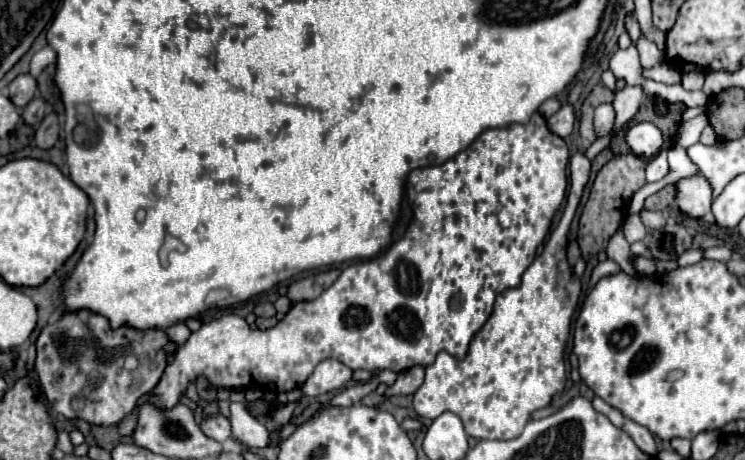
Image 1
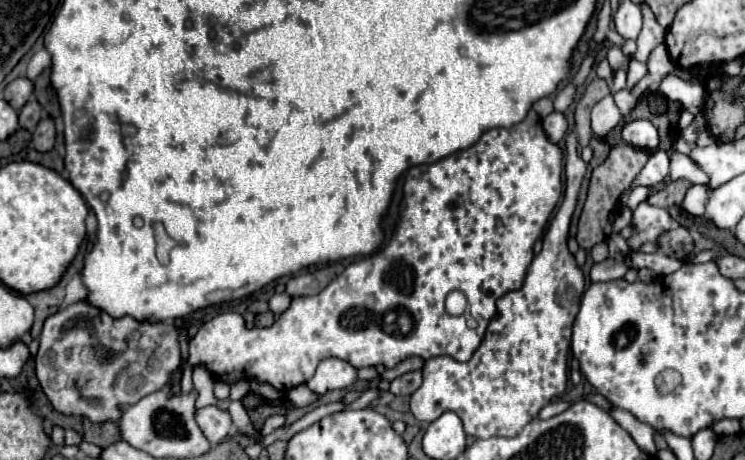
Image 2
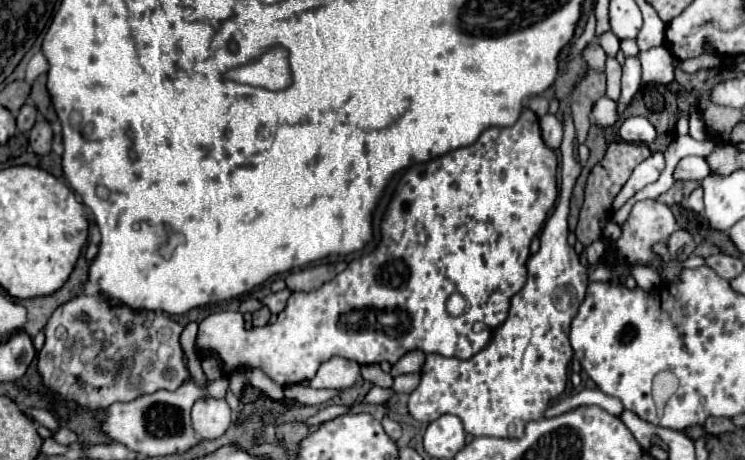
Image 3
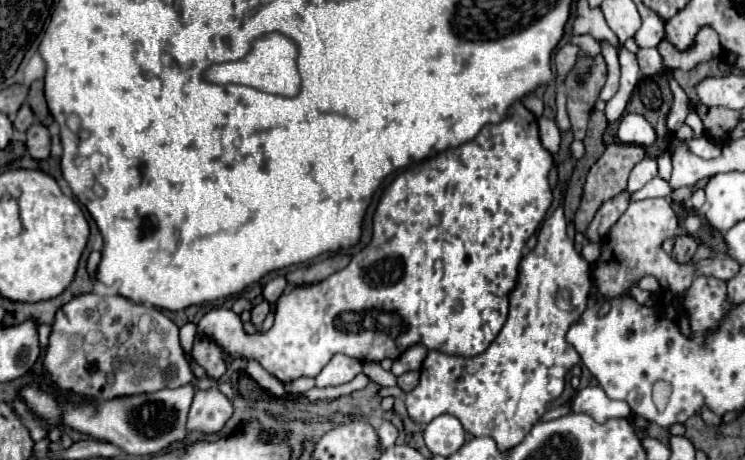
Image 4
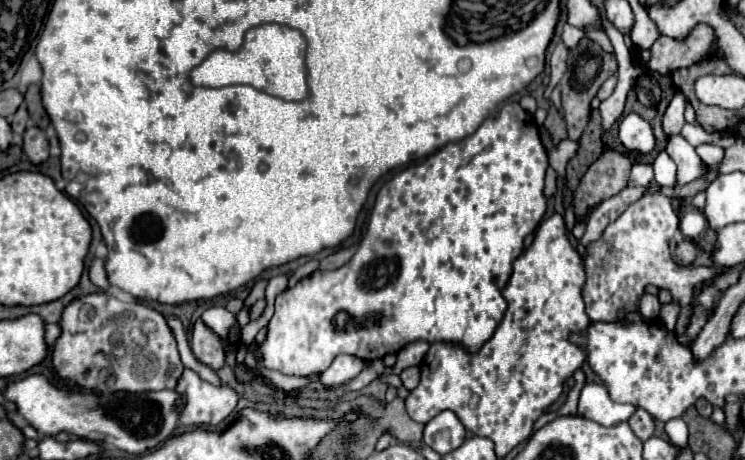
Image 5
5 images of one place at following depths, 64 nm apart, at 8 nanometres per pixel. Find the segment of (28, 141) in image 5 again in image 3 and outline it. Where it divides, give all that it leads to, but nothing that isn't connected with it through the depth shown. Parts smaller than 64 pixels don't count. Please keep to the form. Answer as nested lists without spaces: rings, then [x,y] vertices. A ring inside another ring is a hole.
[[[40,118],[34,124],[34,128],[30,130],[28,142],[30,142],[34,154],[38,154],[38,156],[46,156],[50,152],[50,146],[52,146],[52,128],[50,128],[50,124],[44,118]]]

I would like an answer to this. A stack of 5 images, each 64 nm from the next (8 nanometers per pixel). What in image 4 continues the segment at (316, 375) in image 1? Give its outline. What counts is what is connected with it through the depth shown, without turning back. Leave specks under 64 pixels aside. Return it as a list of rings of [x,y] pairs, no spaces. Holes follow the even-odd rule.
[[[336,354],[326,366],[324,370],[316,376],[316,386],[324,388],[324,386],[338,386],[338,384],[346,384],[352,378],[356,378],[362,372],[362,362],[344,354]]]

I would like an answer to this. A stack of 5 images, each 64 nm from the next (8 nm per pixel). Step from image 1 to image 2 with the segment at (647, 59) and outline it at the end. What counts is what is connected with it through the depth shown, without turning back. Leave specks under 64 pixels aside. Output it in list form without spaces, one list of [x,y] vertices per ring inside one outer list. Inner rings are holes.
[[[642,4],[642,14],[644,14],[644,26],[642,26],[642,32],[638,36],[638,50],[634,54],[636,60],[640,62],[646,62],[648,60],[648,54],[664,42],[664,34],[666,34],[666,28],[662,28],[658,22],[656,22],[656,16],[654,12],[648,8],[648,4]]]

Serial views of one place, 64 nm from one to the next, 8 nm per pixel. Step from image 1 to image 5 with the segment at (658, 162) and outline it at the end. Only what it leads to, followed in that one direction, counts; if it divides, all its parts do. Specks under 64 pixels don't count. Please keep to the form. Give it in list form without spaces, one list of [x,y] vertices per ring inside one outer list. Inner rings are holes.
[[[634,164],[630,172],[630,186],[648,186],[652,182],[652,166],[650,164]]]

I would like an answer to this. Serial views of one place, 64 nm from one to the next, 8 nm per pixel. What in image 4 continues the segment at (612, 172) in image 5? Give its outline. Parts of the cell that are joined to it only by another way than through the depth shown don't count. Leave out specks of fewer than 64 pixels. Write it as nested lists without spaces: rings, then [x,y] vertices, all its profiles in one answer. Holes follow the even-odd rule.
[[[610,144],[606,146],[604,154],[600,156],[600,160],[590,168],[588,176],[586,176],[586,182],[584,182],[584,192],[582,192],[582,200],[580,200],[580,208],[576,210],[576,216],[574,216],[574,222],[576,222],[576,230],[578,232],[584,232],[588,228],[588,224],[592,222],[596,210],[610,198],[614,198],[616,194],[624,192],[626,190],[626,180],[628,180],[628,174],[630,170],[644,158],[644,148],[640,146],[626,146],[626,144]]]

